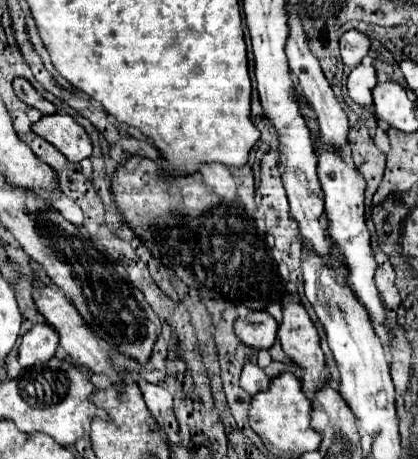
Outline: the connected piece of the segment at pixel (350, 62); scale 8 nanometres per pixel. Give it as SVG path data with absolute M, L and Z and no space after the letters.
M351 29L341 35L339 39L339 49L341 49L341 59L347 67L355 67L363 61L363 57L369 51L369 37L357 29Z

